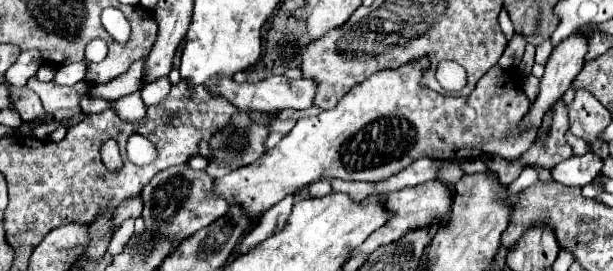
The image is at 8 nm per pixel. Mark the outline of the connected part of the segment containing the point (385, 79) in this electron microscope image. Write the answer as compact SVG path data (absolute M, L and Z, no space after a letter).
M424 56L416 62L404 64L396 70L382 70L370 76L360 86L352 88L332 110L324 110L318 116L300 118L290 134L286 134L276 148L262 154L256 162L242 166L228 176L216 180L214 194L224 196L230 204L240 204L248 214L260 216L264 210L272 208L286 194L294 194L300 188L310 186L318 180L342 178L356 182L378 182L386 180L418 158L450 160L462 162L466 158L480 158L482 154L498 154L506 160L520 158L536 140L536 126L522 128L520 122L528 114L532 102L520 88L520 76L516 70L504 70L500 64L492 66L484 78L476 84L468 98L448 98L434 90L420 86L424 70L428 70L430 58Z

